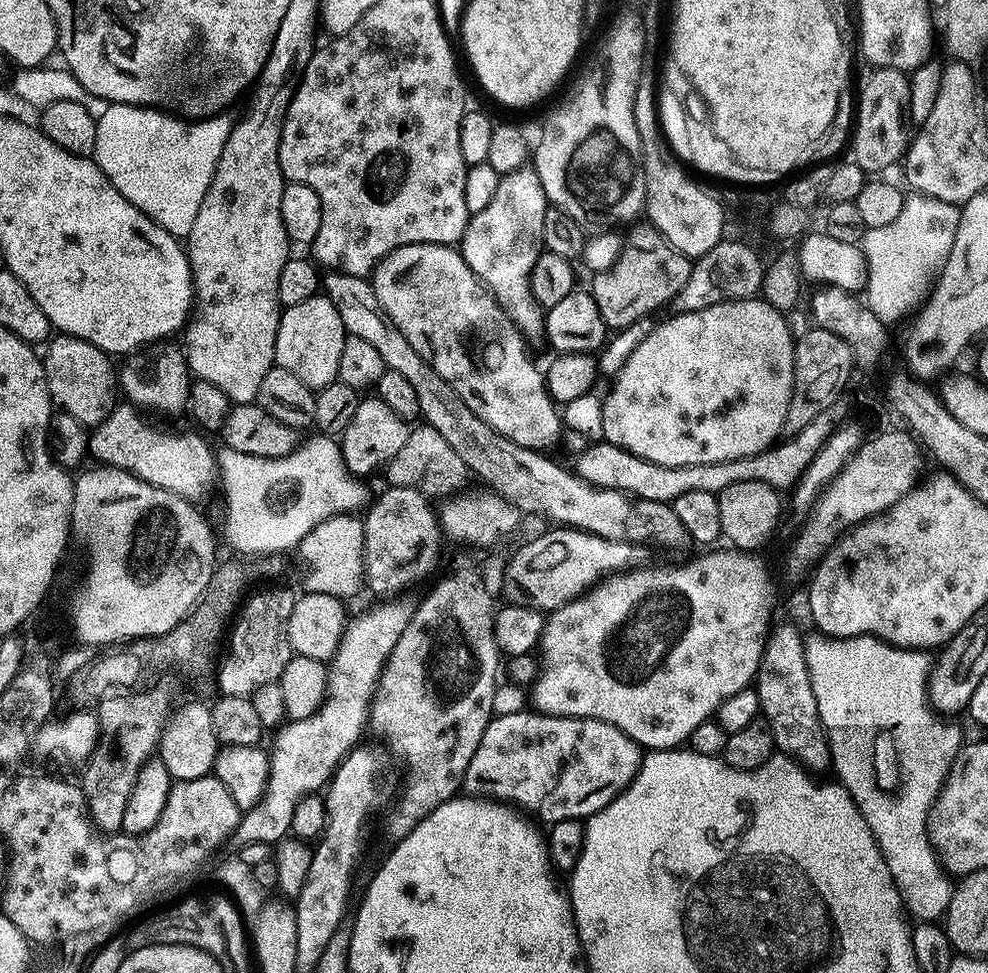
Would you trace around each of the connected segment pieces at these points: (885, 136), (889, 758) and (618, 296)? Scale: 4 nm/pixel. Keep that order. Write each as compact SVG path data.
M873 67L872 73L864 80L864 85L858 92L858 103L854 108L854 127L850 137L850 152L853 152L854 163L863 168L865 173L876 174L879 168L892 164L901 159L906 148L906 136L904 140L904 107L908 104L908 79L909 77L897 68Z
M815 634L808 636L804 642L804 653L806 654L806 666L810 670L810 682L814 690L814 702L818 702L818 714L820 725L824 727L824 734L828 737L828 749L832 755L831 767L836 768L835 779L844 785L846 791L854 798L862 818L866 818L866 826L874 834L878 846L882 850L882 858L886 858L886 866L890 866L890 874L896 883L896 889L900 895L900 901L904 903L907 915L920 922L936 922L947 913L950 900L954 891L953 877L946 871L941 857L938 855L935 844L932 843L930 835L930 813L936 806L936 800L940 792L945 788L948 781L952 764L956 761L962 747L960 740L960 728L951 724L951 719L945 718L941 713L932 707L928 699L928 677L930 668L928 660L923 651L915 648L901 648L899 644L889 643L881 640L878 636L851 636L850 638L838 638L837 636L825 636Z
M667 246L660 248L625 247L618 262L610 270L597 272L591 277L590 291L602 316L605 329L619 330L639 320L649 319L659 308L673 303L676 295L686 286L692 273L693 261Z

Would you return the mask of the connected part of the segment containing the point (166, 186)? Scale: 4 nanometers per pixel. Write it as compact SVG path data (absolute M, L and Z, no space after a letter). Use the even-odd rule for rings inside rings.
M109 103L106 114L102 114L96 121L92 156L102 174L106 174L106 178L112 181L122 198L142 210L142 214L165 228L171 236L187 238L194 226L194 218L198 218L202 198L206 198L206 190L216 177L218 158L234 127L233 118L224 115L228 114L213 114L191 120L152 106Z

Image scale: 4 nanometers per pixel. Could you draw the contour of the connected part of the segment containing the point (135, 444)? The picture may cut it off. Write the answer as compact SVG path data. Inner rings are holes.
M117 403L101 424L91 429L88 452L100 466L129 472L147 484L178 494L184 500L201 502L218 488L218 456L196 432L163 432L147 424L131 403Z

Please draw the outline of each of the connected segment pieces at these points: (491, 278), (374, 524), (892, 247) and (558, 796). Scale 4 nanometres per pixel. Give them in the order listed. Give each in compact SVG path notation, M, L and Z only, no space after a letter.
M525 166L501 177L490 206L486 206L486 210L481 212L471 213L464 231L462 255L465 262L517 322L523 321L523 316L530 315L538 308L536 301L532 299L528 277L542 251L544 217L549 212L550 205L535 167Z
M385 487L385 492L377 498L364 521L364 575L366 588L376 596L392 596L404 592L411 584L420 584L436 568L440 560L440 517L433 501L419 488Z
M914 194L905 199L904 208L890 226L874 227L865 231L860 243L865 258L864 304L885 326L898 321L917 300L920 292L918 285L926 281L932 270L934 272L943 263L954 246L954 234L958 230L959 221L960 208L957 205Z
M523 710L505 716L493 715L474 756L470 758L470 766L466 766L462 788L472 798L491 798L517 809L525 808L538 819L545 820L548 826L563 820L583 821L624 791L624 787L636 777L641 759L640 745L606 722L581 716L545 716Z

